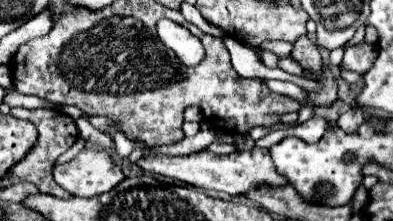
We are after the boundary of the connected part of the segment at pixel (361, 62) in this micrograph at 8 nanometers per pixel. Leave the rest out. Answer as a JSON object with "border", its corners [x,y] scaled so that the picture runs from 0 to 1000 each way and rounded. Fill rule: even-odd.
{"border":[[[911,195],[880,222],[870,285],[875,285],[875,312],[926,339],[952,294],[952,276],[957,276],[957,204]]]}

